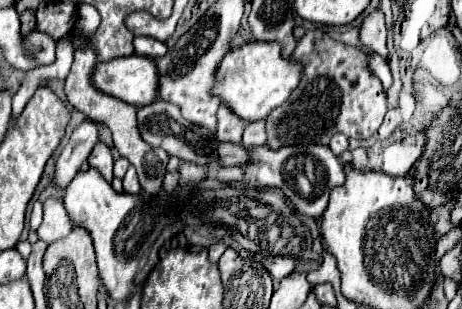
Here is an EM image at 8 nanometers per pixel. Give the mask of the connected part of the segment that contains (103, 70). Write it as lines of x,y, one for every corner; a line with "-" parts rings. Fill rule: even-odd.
131,55
97,63
93,87
129,105
141,107
157,97
157,67
151,57

